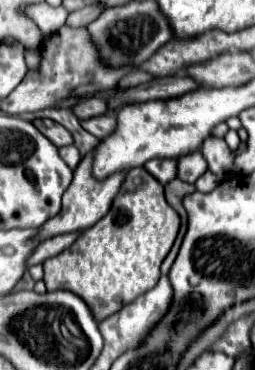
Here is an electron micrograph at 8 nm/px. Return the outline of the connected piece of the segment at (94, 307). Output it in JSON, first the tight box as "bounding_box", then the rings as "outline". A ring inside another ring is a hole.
{"bounding_box":[44,166,180,322],"outline":[[[142,166],[132,168],[116,196],[112,210],[64,252],[44,262],[48,292],[70,290],[80,296],[98,322],[116,314],[136,296],[156,286],[160,264],[168,256],[180,232],[180,216],[164,198],[164,186]]]}

